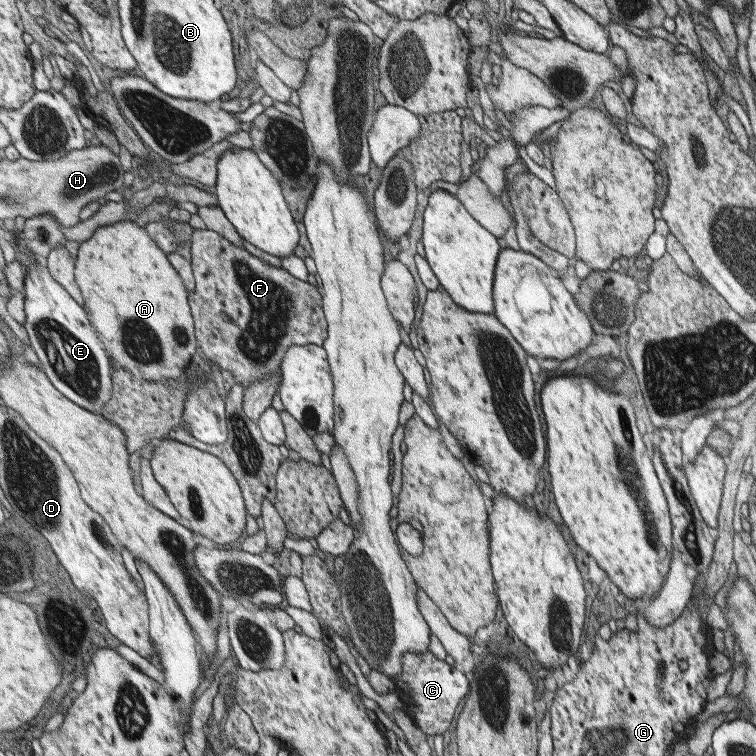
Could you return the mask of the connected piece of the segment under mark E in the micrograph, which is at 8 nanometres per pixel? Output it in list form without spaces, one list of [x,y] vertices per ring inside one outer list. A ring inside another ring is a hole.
[[[16,241],[16,260],[27,267],[25,310],[26,323],[24,324],[30,338],[30,346],[35,350],[39,358],[39,366],[48,374],[48,378],[54,382],[54,386],[67,398],[82,405],[83,408],[90,409],[91,412],[102,414],[107,403],[110,402],[112,392],[114,391],[114,366],[111,366],[112,358],[110,353],[97,330],[91,326],[85,308],[75,300],[75,297],[51,276],[50,269],[47,266],[41,266],[37,256],[31,252],[27,246],[18,246]]]

